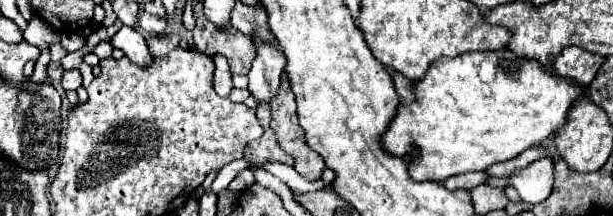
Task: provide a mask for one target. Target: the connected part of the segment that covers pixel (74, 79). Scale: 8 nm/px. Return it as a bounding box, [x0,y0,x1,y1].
[61,69,81,91]

